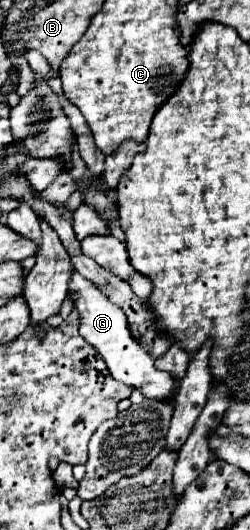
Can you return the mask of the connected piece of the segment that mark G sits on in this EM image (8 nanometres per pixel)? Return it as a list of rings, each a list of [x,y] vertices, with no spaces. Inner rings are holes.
[[[81,274],[71,276],[69,294],[79,312],[79,332],[103,356],[113,378],[123,382],[125,386],[137,388],[149,400],[159,400],[159,402],[173,400],[175,398],[173,378],[169,378],[169,374],[159,372],[153,366],[153,358],[149,358],[149,354],[145,354],[145,348],[129,332],[125,312],[119,306],[115,306],[113,302],[109,302],[109,298],[105,298],[105,294],[93,282],[89,282],[87,278],[81,278]]]

